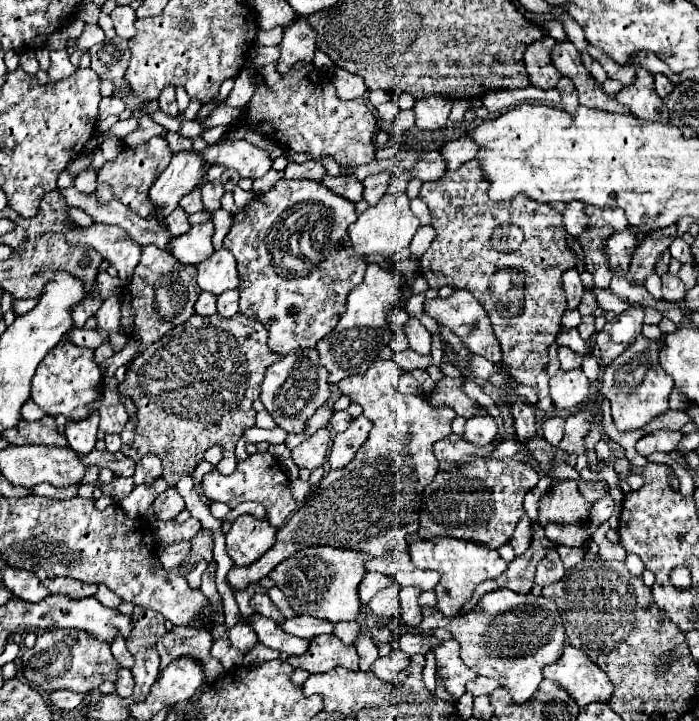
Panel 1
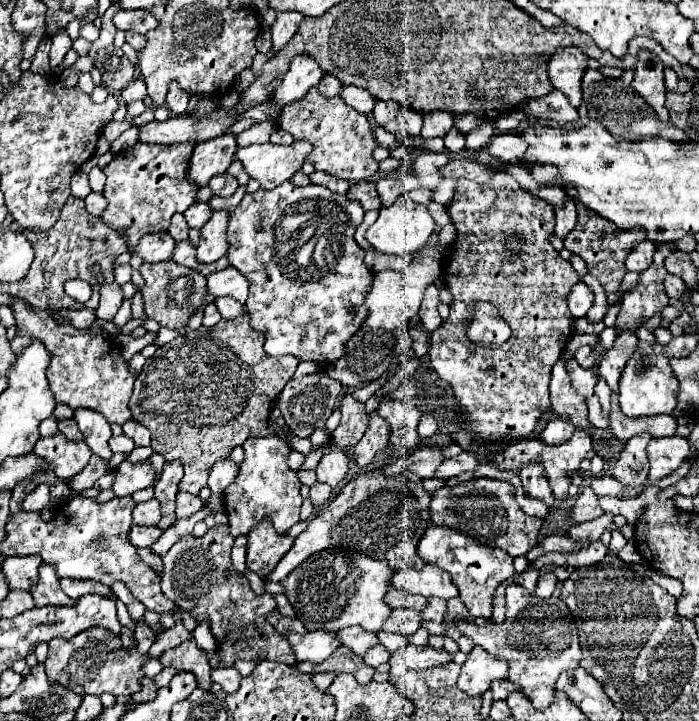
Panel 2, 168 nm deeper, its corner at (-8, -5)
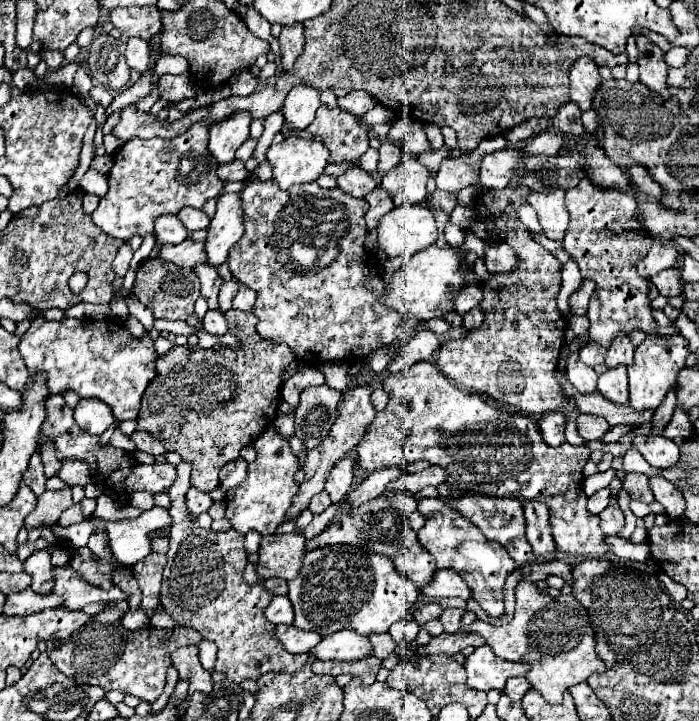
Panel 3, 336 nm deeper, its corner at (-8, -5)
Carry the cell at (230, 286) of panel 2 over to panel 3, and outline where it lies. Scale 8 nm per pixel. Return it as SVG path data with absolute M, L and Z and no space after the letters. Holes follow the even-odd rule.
M240 283L238 295L234 297L234 307L242 309L242 311L250 311L254 307L254 301L256 301L256 293L250 291L244 283Z

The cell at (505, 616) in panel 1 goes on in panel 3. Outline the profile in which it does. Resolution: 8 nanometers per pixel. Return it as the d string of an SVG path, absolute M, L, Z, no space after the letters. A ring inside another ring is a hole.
M522 579L514 591L516 611L508 625L492 627L484 621L474 621L470 629L482 635L486 645L490 645L500 659L528 663L530 671L524 677L532 689L552 705L562 703L562 695L568 687L586 681L596 671L604 671L604 663L594 651L594 635L586 609L578 605L570 593L540 593L536 585L526 579Z

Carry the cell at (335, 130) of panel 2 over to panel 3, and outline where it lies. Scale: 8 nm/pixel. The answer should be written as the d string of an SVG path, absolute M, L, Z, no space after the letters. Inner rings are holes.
M322 103L306 131L328 147L330 163L334 165L352 163L358 167L360 157L368 151L368 127L340 107L328 109Z

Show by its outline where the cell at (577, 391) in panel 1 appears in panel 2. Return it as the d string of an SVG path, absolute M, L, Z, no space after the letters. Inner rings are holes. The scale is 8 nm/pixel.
M570 359L570 361L566 361L566 371L568 371L568 375L572 379L572 387L574 387L574 391L578 391L578 395L582 395L584 399L594 395L598 375L592 369L578 367L578 363L574 359Z

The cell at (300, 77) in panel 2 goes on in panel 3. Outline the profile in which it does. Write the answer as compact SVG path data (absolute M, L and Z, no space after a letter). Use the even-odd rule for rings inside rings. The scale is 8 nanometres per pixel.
M300 83L294 85L292 91L284 99L282 113L292 129L306 129L310 121L314 121L314 113L320 107L320 93L310 85Z

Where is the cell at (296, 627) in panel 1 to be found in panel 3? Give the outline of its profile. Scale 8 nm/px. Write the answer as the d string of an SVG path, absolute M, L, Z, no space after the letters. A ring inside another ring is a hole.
M378 633L378 635L368 635L368 637L370 637L370 645L374 647L372 655L378 659L388 657L396 649L396 643L390 637L390 633Z

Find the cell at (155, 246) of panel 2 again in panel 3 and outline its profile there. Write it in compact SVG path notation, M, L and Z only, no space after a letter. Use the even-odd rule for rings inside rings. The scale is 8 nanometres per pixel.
M186 239L184 243L178 243L174 247L160 245L158 259L176 263L178 267L194 267L198 263L206 263L204 243L194 243L192 239Z

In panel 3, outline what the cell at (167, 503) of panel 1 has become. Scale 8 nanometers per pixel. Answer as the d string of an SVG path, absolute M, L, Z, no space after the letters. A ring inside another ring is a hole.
M190 487L190 491L186 493L186 507L188 507L190 515L198 517L200 513L208 511L210 505L212 505L212 499L208 497L208 493L202 493L202 491Z

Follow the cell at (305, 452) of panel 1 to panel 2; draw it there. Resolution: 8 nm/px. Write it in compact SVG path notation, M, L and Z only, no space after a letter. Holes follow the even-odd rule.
M326 449L322 461L316 467L316 475L318 481L328 483L330 487L338 487L342 479L348 475L348 469L350 469L350 457L344 451Z

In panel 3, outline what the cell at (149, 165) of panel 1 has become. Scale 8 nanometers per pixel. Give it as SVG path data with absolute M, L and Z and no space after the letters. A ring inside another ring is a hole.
M196 123L192 125L184 135L178 135L174 139L132 139L124 143L116 153L114 153L114 165L108 173L108 193L100 199L98 209L92 213L94 225L98 225L104 233L128 241L134 235L146 237L148 233L154 233L154 223L158 217L168 215L168 213L178 213L182 207L190 205L200 209L208 199L218 197L224 181L216 177L218 163L210 159L210 153L206 149L208 145L208 123Z

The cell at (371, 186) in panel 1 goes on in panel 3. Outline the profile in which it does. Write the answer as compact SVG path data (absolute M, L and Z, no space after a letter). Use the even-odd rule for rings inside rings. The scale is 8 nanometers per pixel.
M404 153L402 161L390 169L380 185L382 189L388 191L390 199L396 205L406 205L406 203L422 203L428 191L424 191L428 179L428 169L410 153Z

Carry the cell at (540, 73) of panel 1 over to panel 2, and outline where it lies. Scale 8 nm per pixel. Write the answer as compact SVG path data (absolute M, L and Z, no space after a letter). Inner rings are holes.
M566 47L556 51L548 63L548 75L552 85L562 91L572 107L582 103L582 77L588 69L588 57L578 47Z

